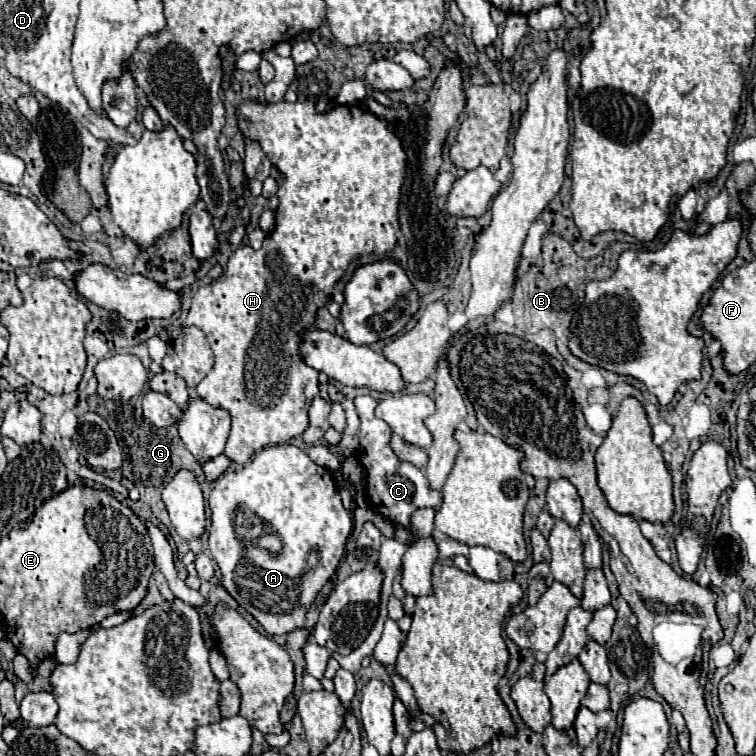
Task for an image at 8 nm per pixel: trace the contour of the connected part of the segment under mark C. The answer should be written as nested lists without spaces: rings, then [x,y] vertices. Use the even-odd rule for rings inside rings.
[[[356,396],[354,404],[356,404],[356,412],[360,416],[360,432],[358,432],[360,446],[356,450],[356,458],[366,468],[368,492],[372,496],[372,502],[374,502],[376,510],[384,518],[390,518],[398,526],[408,526],[410,524],[410,514],[414,514],[414,510],[418,510],[418,508],[438,510],[438,506],[442,506],[442,494],[438,490],[430,488],[430,482],[428,482],[426,474],[420,468],[416,468],[408,462],[402,462],[390,450],[388,442],[390,442],[392,430],[390,430],[390,426],[386,426],[386,422],[382,422],[374,414],[374,408],[378,406],[378,400],[374,400],[370,396]]]

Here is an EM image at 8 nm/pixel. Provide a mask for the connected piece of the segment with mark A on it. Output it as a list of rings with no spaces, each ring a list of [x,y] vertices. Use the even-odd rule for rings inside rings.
[[[292,444],[262,448],[262,450],[260,450],[258,454],[254,454],[252,460],[246,462],[244,466],[232,464],[232,466],[216,480],[216,486],[214,486],[214,490],[212,490],[208,502],[210,502],[210,510],[212,510],[212,528],[210,528],[210,538],[208,538],[208,542],[210,542],[212,558],[216,560],[218,568],[222,570],[222,576],[224,576],[224,578],[222,578],[222,584],[224,584],[224,588],[236,598],[236,602],[238,602],[242,608],[246,608],[246,610],[264,626],[266,632],[270,632],[270,634],[290,634],[294,628],[304,628],[304,626],[306,626],[306,610],[308,610],[310,604],[314,602],[314,598],[316,598],[316,594],[320,592],[320,588],[334,576],[334,572],[336,572],[336,568],[338,568],[338,564],[340,564],[340,560],[342,560],[342,556],[344,556],[344,552],[346,552],[346,540],[348,540],[348,536],[350,536],[350,532],[352,532],[352,514],[342,506],[340,494],[338,494],[338,488],[336,488],[336,484],[334,484],[334,480],[332,480],[330,470],[328,470],[328,468],[322,468],[322,466],[318,466],[318,464],[314,464],[304,450],[300,450],[300,448],[292,446]],[[236,530],[252,530],[250,542],[248,542],[248,544],[242,544],[242,542],[236,538]],[[254,530],[274,532],[274,534],[278,536],[280,544],[282,544],[280,550],[274,552],[274,550],[268,550],[268,548],[260,546],[260,544],[258,544],[258,536],[254,536]]]

